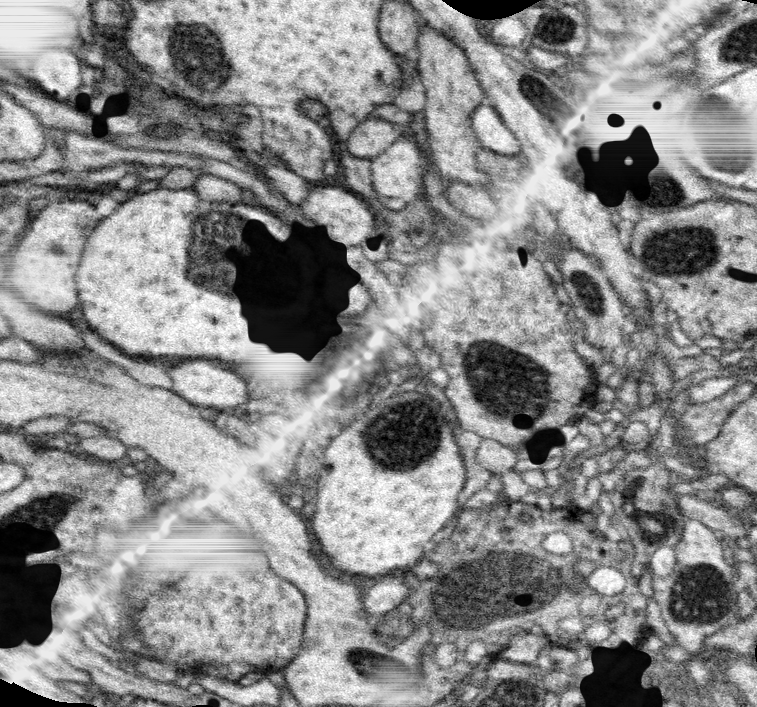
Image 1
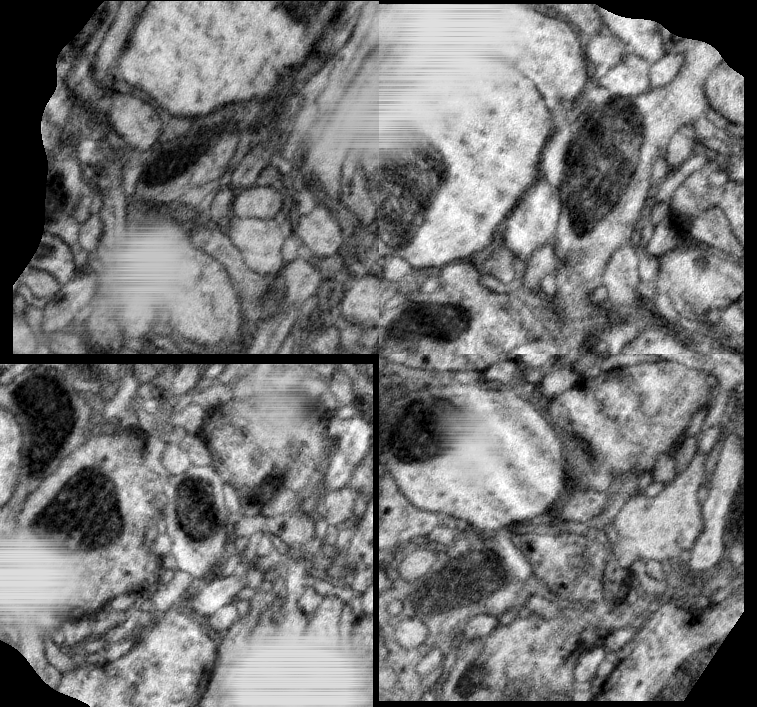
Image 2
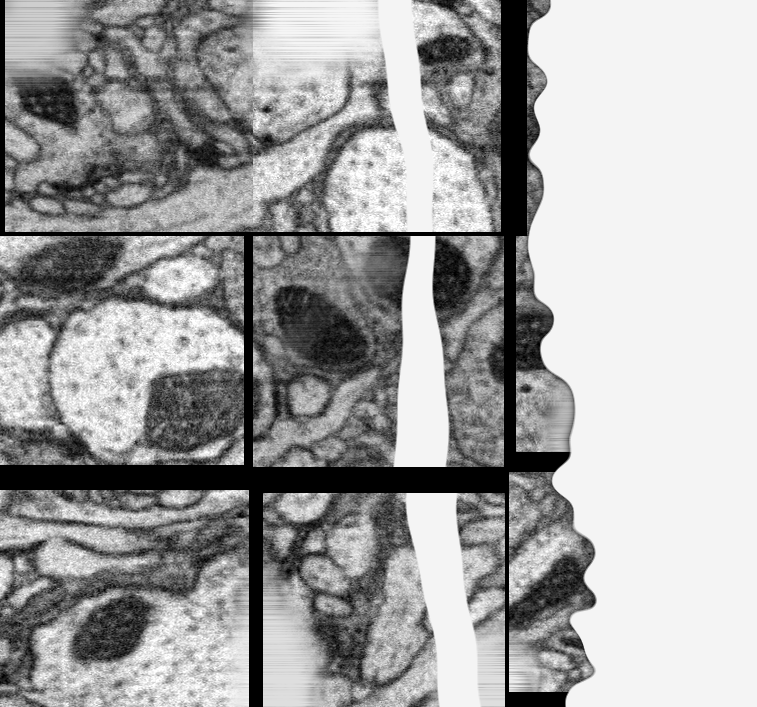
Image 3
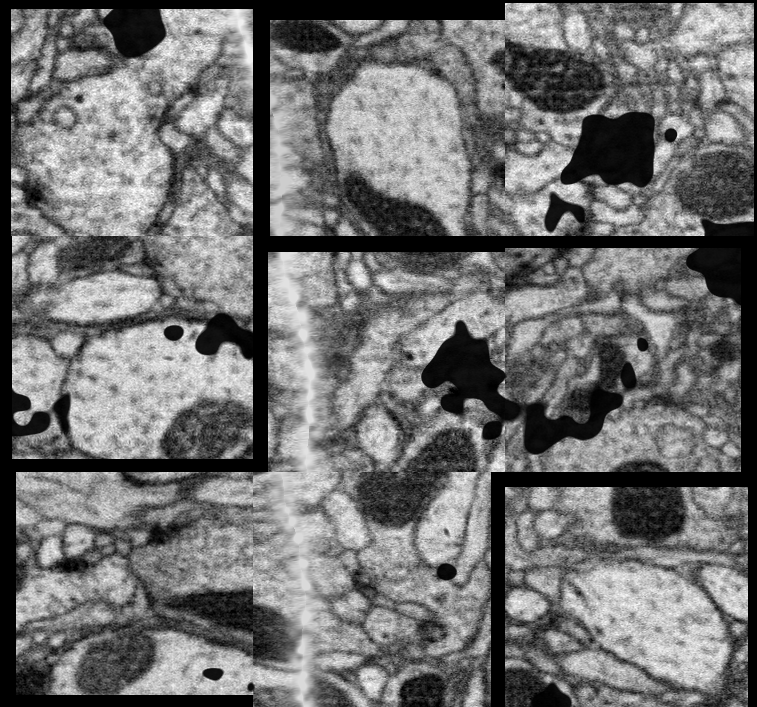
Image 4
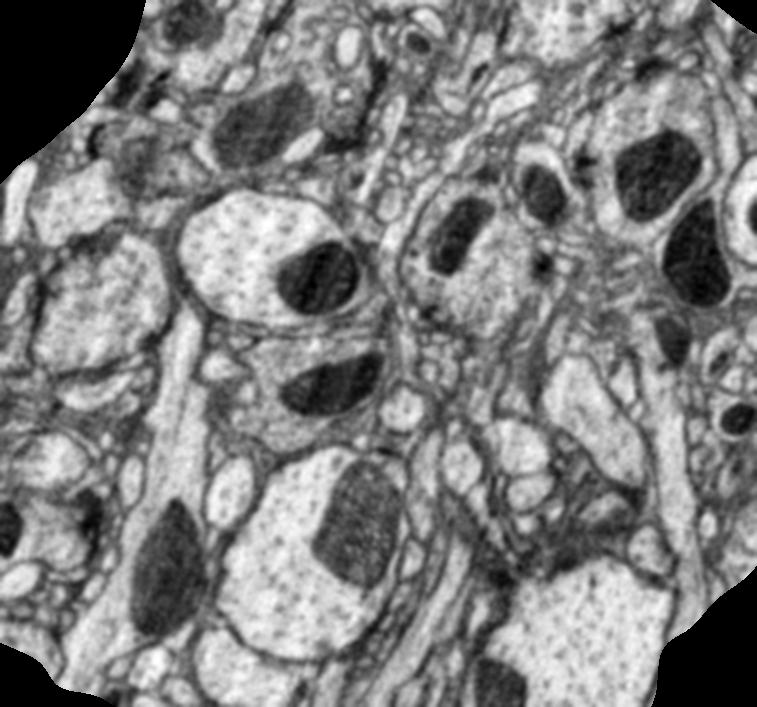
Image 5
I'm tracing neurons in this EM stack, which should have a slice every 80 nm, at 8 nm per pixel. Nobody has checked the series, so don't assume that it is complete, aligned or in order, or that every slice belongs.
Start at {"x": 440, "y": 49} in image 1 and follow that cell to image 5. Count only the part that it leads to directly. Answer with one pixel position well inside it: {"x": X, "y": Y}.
{"x": 573, "y": 400}

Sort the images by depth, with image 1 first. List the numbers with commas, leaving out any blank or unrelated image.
1, 3, 5, 2, 4

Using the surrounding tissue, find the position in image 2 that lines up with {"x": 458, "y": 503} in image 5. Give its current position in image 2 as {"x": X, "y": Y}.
{"x": 329, "y": 197}

